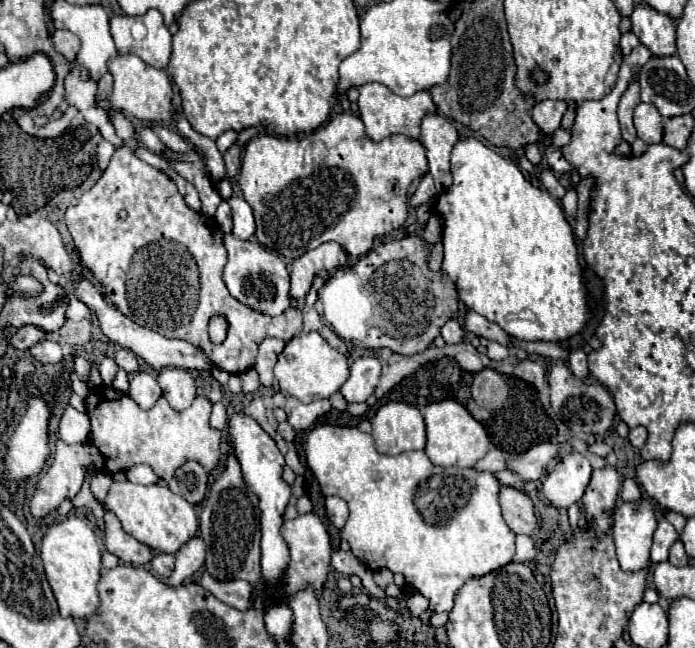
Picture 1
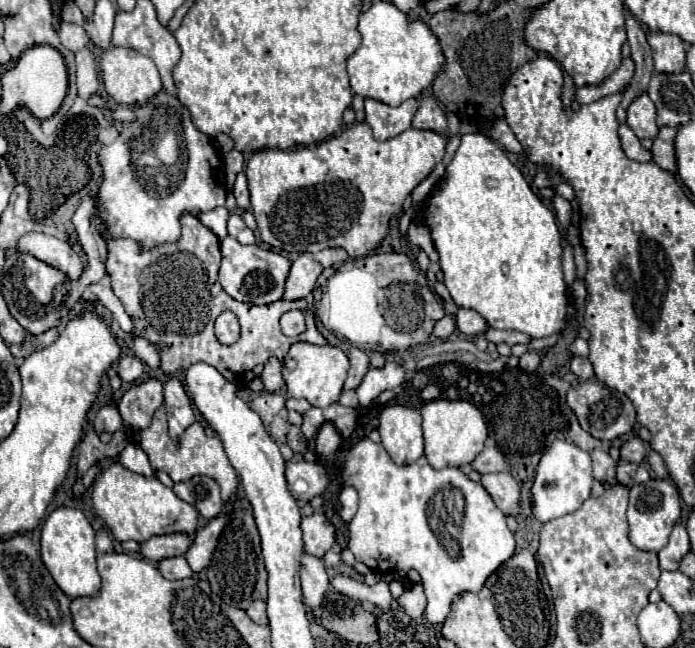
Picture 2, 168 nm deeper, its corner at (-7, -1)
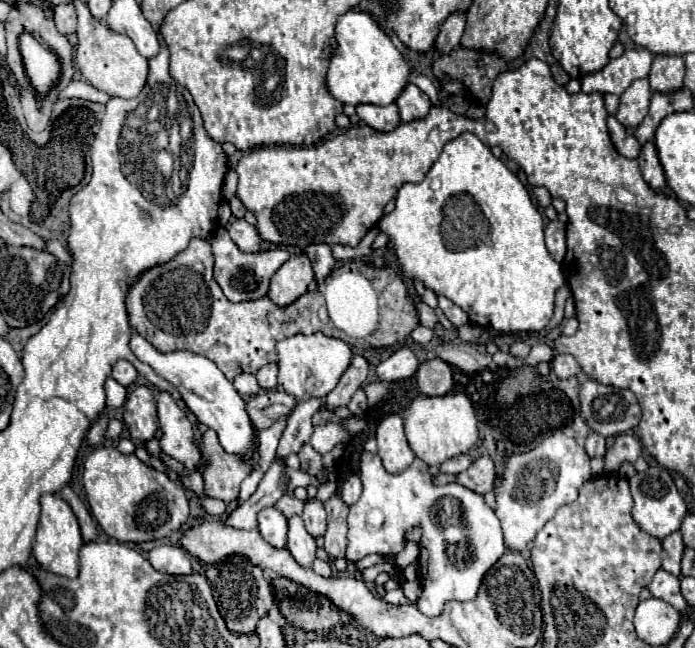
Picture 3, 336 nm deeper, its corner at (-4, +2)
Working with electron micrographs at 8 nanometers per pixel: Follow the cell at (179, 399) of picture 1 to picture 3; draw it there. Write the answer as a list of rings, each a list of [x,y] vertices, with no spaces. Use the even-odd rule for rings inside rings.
[[[161,391],[157,395],[157,413],[159,425],[163,429],[163,437],[159,441],[161,449],[183,463],[187,469],[197,469],[201,453],[193,433],[193,425],[167,391]]]

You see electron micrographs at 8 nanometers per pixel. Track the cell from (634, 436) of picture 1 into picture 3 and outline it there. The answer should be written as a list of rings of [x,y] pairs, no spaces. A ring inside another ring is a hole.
[[[633,433],[617,435],[613,447],[607,449],[603,471],[605,471],[605,473],[611,473],[611,475],[617,475],[619,467],[621,467],[623,463],[635,463],[637,457],[641,455],[641,451],[643,451],[641,441],[639,441]]]

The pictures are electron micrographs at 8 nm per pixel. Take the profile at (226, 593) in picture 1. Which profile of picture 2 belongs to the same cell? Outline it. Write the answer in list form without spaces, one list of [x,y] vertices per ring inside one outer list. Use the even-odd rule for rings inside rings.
[[[252,602],[252,606],[246,610],[246,614],[260,626],[268,626],[268,614],[266,614],[266,602]]]

